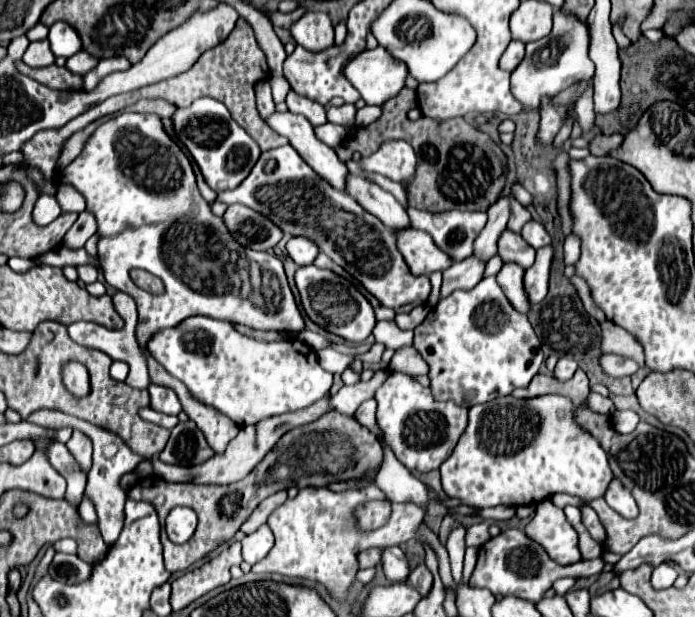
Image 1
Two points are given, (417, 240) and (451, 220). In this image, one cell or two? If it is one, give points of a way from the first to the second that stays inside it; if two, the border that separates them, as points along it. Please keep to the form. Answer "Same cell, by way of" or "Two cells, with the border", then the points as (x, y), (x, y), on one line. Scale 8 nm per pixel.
Two cells, with the border (412, 228), (425, 231), (434, 240), (434, 243), (442, 251), (450, 255), (451, 258), (454, 258), (455, 261)

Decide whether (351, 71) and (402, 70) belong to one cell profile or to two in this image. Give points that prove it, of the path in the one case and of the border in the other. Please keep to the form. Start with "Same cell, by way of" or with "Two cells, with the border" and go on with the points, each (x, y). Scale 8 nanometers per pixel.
Same cell, by way of (393, 73)

